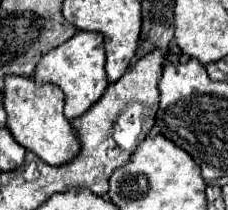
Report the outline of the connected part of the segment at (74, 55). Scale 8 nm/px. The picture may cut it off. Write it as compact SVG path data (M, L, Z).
M77 31L67 43L51 49L35 67L33 79L39 83L53 83L63 89L65 93L65 117L75 119L81 117L105 91L109 85L105 77L105 51L103 51L103 37L101 33Z

